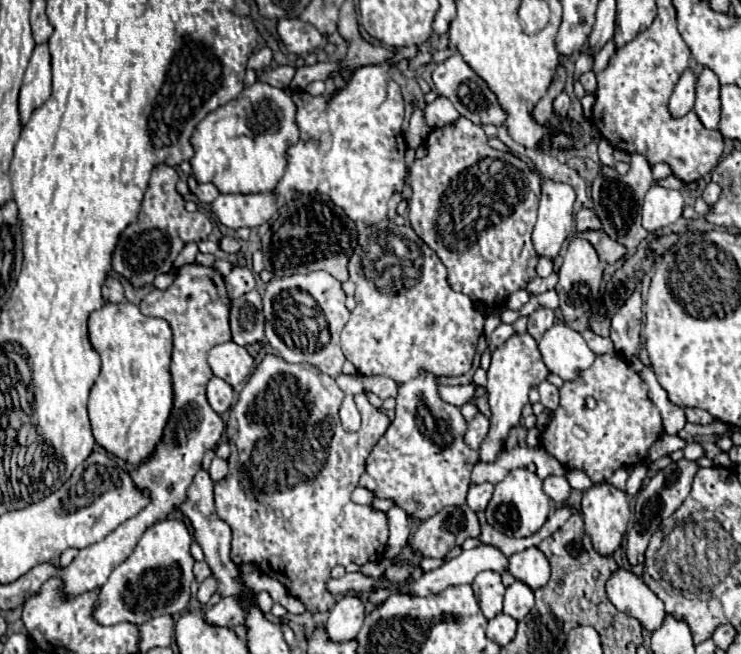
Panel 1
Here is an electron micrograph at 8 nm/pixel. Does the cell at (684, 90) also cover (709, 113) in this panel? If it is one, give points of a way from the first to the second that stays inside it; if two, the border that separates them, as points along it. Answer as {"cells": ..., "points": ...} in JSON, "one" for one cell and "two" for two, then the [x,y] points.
{"cells":"two","points":[[693,110],[696,99],[696,82],[701,67]]}

